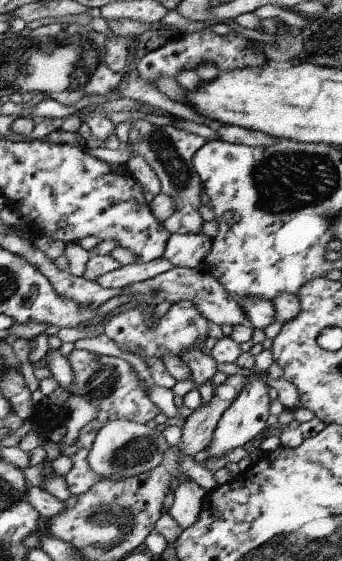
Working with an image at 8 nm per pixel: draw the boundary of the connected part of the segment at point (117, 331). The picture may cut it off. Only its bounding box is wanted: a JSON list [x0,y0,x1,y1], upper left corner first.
[102,301,206,360]

